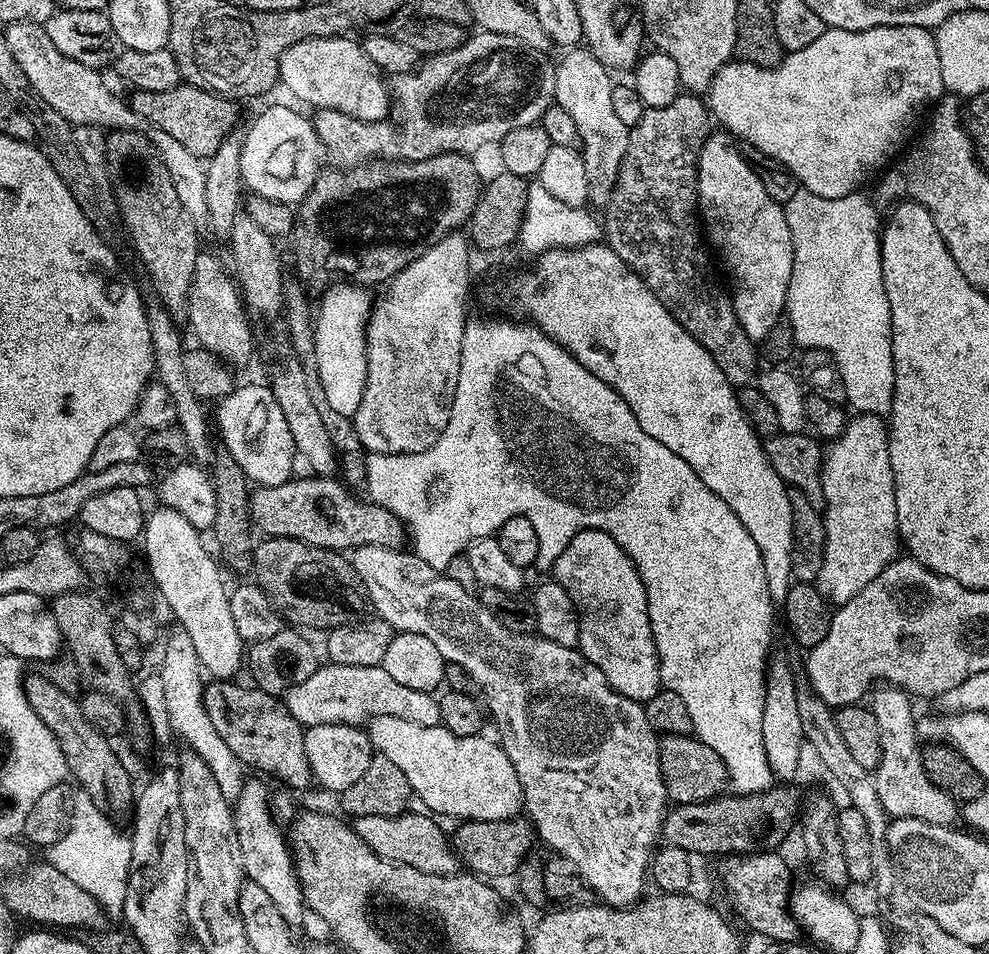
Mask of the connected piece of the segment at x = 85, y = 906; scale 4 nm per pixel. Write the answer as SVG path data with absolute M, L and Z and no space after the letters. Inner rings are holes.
M33 863L24 869L15 878L8 878L3 881L3 900L8 904L8 908L17 917L24 920L33 920L33 925L49 926L54 930L100 930L105 927L104 919L106 913L104 907L100 905L82 886L70 882L62 870L58 870L50 863Z

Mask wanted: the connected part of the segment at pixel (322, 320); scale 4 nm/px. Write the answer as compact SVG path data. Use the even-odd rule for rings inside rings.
M332 282L332 285L324 292L324 297L320 300L320 308L318 304L318 311L314 316L314 323L316 329L314 330L314 358L318 362L318 378L322 382L322 390L326 393L326 402L330 402L332 409L335 409L336 413L342 414L346 417L355 417L358 410L359 403L362 402L362 390L365 389L366 384L366 326L368 325L368 316L372 312L372 305L374 303L374 296L371 296L367 287L354 284L351 282Z

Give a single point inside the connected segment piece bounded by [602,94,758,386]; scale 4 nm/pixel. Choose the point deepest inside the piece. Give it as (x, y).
(651, 220)

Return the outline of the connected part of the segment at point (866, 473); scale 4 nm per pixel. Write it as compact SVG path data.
M862 412L845 423L840 436L823 449L820 462L826 530L822 570L814 582L829 605L850 602L902 552L894 474L888 449L889 425L881 417Z

